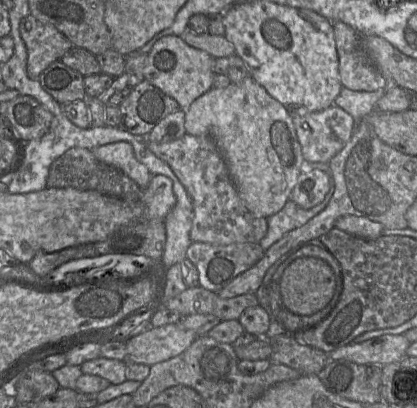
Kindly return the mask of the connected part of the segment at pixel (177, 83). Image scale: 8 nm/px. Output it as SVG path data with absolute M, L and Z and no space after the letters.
M169 35L159 39L147 53L144 79L175 99L186 112L201 95L213 88L214 57L206 51L189 46L180 36Z

